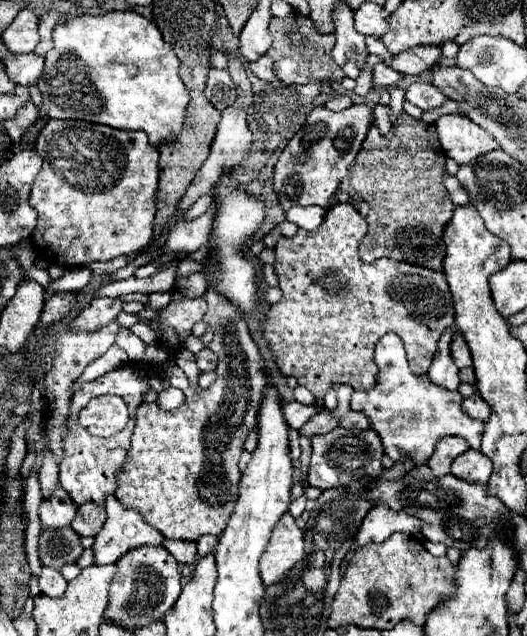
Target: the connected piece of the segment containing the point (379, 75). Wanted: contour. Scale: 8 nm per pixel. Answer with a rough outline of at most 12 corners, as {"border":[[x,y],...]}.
{"border":[[387,64],[373,68],[373,84],[401,86],[403,74]]}

